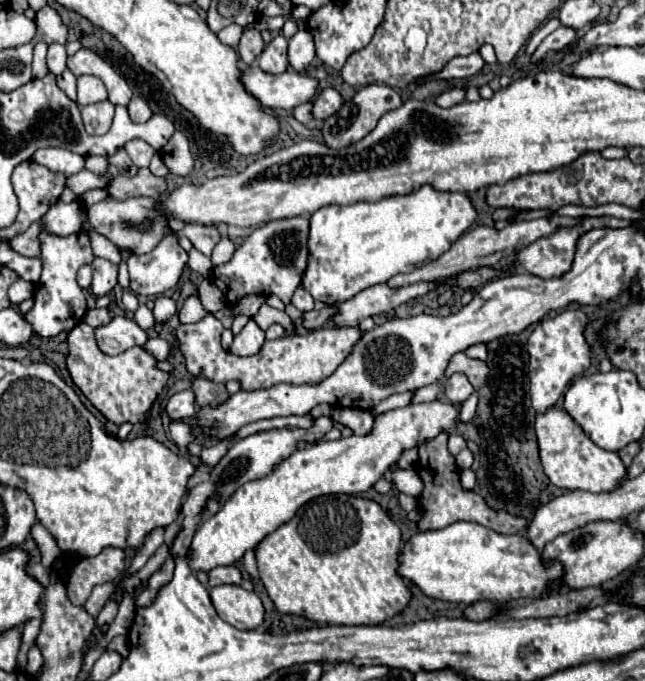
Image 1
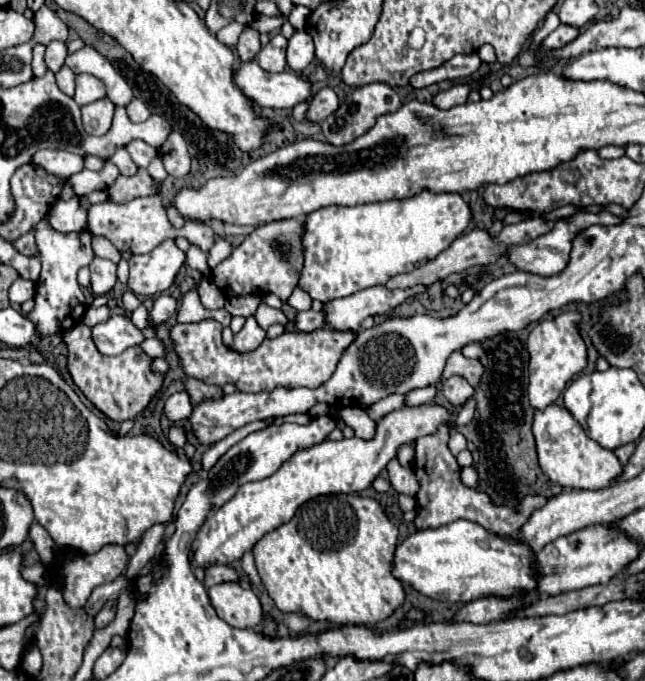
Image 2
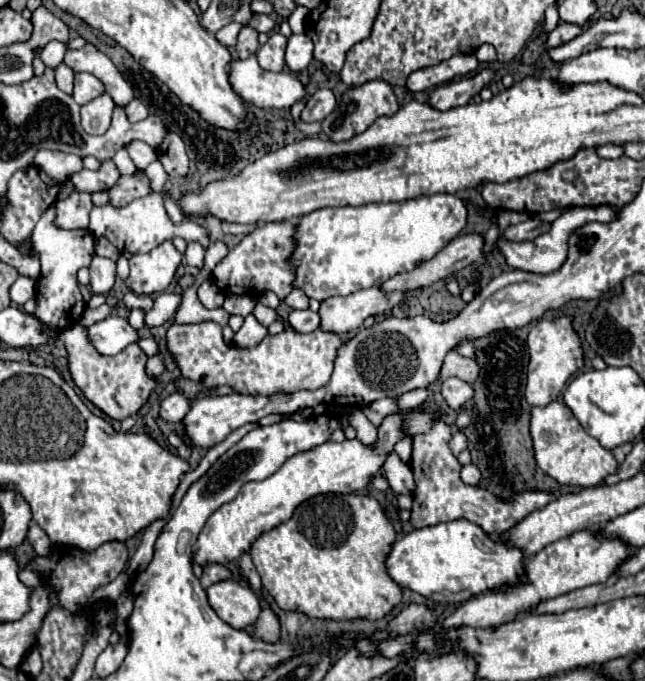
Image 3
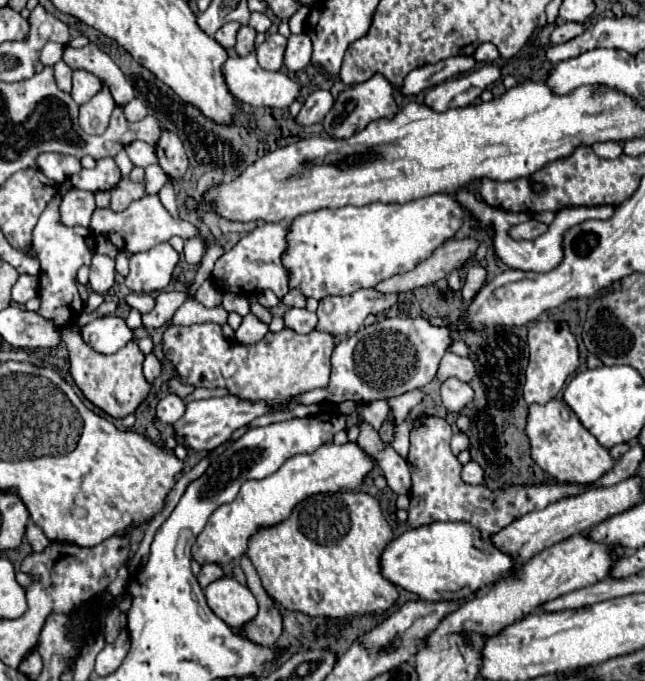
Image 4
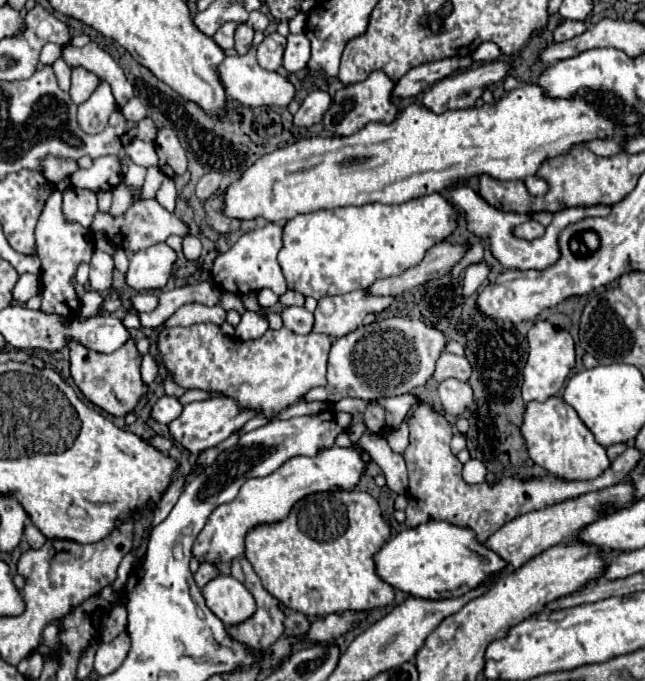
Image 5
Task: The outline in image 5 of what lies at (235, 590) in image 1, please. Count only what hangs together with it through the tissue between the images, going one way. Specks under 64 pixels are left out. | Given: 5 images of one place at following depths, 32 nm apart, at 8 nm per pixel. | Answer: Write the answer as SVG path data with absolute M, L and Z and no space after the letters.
M218 574L204 588L202 594L206 598L206 606L224 622L224 624L240 624L248 620L254 610L254 598L244 588L242 582L228 574Z

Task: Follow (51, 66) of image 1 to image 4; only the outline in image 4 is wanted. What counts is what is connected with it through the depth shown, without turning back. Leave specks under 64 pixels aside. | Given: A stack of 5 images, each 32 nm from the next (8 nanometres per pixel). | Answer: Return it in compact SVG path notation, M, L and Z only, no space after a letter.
M48 42L42 52L40 52L40 62L44 66L54 66L58 60L62 60L62 52L64 52L64 46L62 44L56 44L56 42Z

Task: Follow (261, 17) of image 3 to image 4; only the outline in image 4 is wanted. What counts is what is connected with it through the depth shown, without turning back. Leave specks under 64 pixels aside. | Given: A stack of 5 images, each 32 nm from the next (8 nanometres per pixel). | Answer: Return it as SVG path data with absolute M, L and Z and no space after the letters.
M254 12L252 16L250 16L250 22L248 22L256 32L266 32L268 28L270 28L270 18L266 16L266 14L262 14L262 12Z

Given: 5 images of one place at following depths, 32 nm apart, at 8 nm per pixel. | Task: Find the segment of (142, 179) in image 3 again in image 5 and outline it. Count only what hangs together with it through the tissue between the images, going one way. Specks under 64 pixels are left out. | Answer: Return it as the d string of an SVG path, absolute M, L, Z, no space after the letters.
M124 184L116 186L112 190L112 194L114 194L114 202L112 202L112 208L110 208L112 216L122 216L126 212L126 208L132 204L132 198L140 198L140 192L132 194Z

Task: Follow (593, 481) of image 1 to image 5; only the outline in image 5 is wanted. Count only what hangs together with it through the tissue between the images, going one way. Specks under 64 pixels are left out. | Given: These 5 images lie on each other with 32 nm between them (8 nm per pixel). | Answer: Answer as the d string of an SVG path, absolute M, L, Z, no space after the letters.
M550 396L544 402L526 402L520 434L526 442L528 456L558 478L592 480L610 466L606 450L594 440L592 432L578 418L576 410L558 396Z

